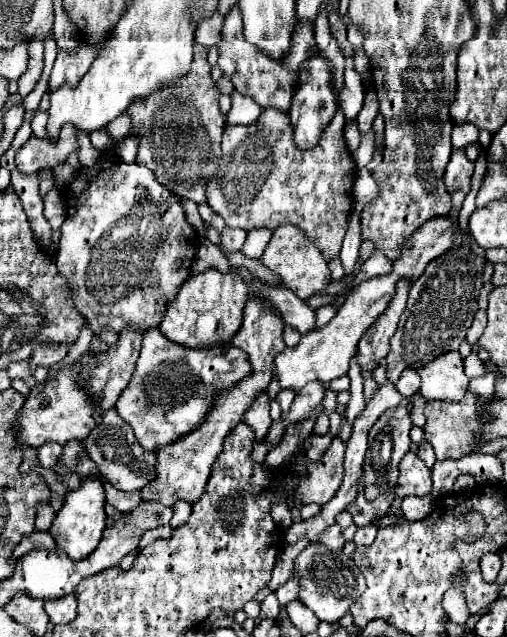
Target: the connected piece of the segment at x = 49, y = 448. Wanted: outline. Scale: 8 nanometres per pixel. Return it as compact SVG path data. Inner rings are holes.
M44 444L38 448L38 462L42 468L54 468L58 464L60 454L62 454L60 444Z

